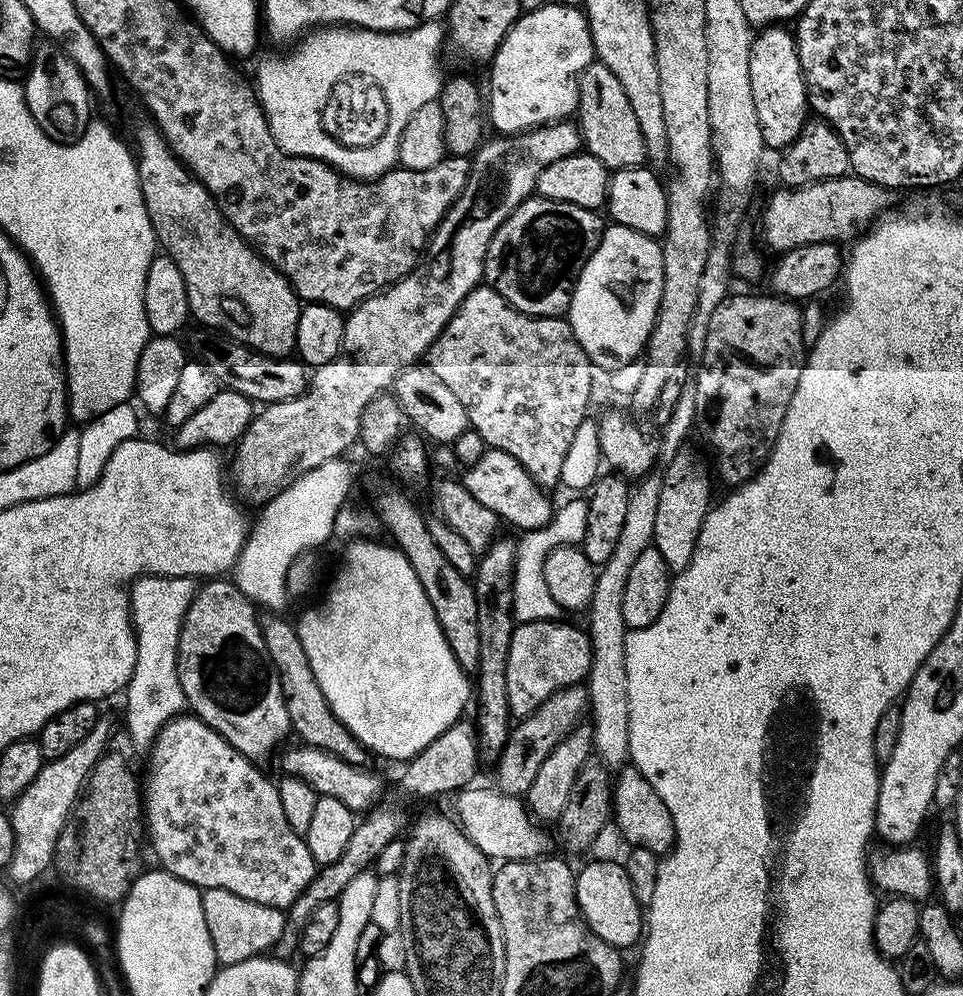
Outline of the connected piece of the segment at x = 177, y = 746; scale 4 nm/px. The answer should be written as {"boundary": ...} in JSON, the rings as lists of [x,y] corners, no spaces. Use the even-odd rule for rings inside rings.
{"boundary":[[[181,714],[179,716],[175,716],[173,720],[169,724],[166,725],[165,728],[156,736],[156,743],[152,745],[150,749],[150,755],[152,757],[148,760],[148,780],[146,776],[146,783],[142,788],[142,812],[146,817],[146,836],[147,839],[152,839],[152,848],[156,851],[156,856],[160,859],[159,867],[163,869],[163,871],[169,872],[170,874],[174,874],[178,878],[182,878],[187,882],[187,884],[192,884],[195,888],[205,889],[205,888],[221,888],[222,890],[230,890],[230,894],[238,894],[238,898],[246,898],[250,902],[258,902],[262,906],[266,906],[267,908],[278,908],[281,910],[288,910],[288,907],[291,906],[292,903],[295,902],[296,899],[299,898],[300,895],[303,894],[304,891],[307,890],[308,887],[312,884],[312,879],[316,876],[316,871],[318,871],[318,865],[316,860],[310,854],[310,850],[306,846],[306,842],[304,841],[303,835],[299,832],[295,832],[294,829],[290,826],[290,822],[286,822],[286,814],[282,814],[282,798],[278,798],[278,787],[275,783],[271,784],[270,781],[264,777],[263,767],[257,766],[253,761],[247,760],[245,756],[238,751],[234,746],[230,746],[230,742],[226,742],[226,738],[222,738],[222,734],[218,734],[213,728],[210,726],[206,726],[206,722],[202,722],[195,714]]]}

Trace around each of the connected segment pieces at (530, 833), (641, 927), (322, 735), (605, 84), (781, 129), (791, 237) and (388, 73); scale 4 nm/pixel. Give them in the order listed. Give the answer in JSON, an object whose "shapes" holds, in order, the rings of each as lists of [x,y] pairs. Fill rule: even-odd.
{"shapes":[[[[469,786],[455,793],[455,819],[461,832],[470,838],[478,850],[492,862],[507,862],[510,860],[534,860],[543,857],[552,840],[543,832],[537,823],[527,803],[520,796],[507,796],[504,792],[491,788],[476,788]]],[[[592,860],[584,869],[575,873],[576,877],[576,898],[577,906],[584,917],[588,928],[602,938],[602,941],[609,944],[610,947],[617,950],[625,950],[632,943],[641,939],[642,933],[646,928],[646,916],[642,911],[642,906],[638,902],[638,898],[634,898],[634,889],[630,886],[630,874],[626,874],[623,863],[617,860]]],[[[268,614],[260,620],[262,638],[266,642],[266,650],[270,654],[270,662],[278,670],[278,678],[282,686],[282,698],[286,702],[286,714],[290,714],[290,726],[295,735],[300,735],[309,748],[326,750],[338,758],[351,764],[367,765],[370,753],[356,741],[354,734],[346,730],[346,726],[334,714],[330,702],[326,702],[326,694],[322,694],[322,686],[318,686],[318,678],[314,678],[314,670],[310,670],[310,658],[306,658],[306,650],[302,646],[302,638],[298,638],[296,625],[290,619],[283,620],[283,615]]],[[[593,62],[582,70],[578,82],[578,127],[582,137],[583,147],[594,158],[598,158],[609,170],[617,168],[638,168],[647,161],[648,151],[646,142],[642,138],[642,130],[638,126],[638,118],[634,118],[634,109],[630,106],[630,98],[626,98],[626,90],[622,90],[622,82],[614,78],[610,66],[599,62]]],[[[769,26],[755,33],[750,50],[750,85],[762,138],[769,149],[789,148],[810,116],[808,91],[798,62],[796,37],[784,26]]],[[[855,174],[814,182],[801,188],[780,186],[777,189],[765,202],[764,213],[760,216],[764,240],[776,254],[789,252],[798,246],[810,246],[814,242],[844,242],[855,224],[871,225],[877,217],[889,211],[889,189]]],[[[427,20],[425,24],[420,24],[409,32],[375,32],[369,28],[328,26],[305,35],[300,42],[289,54],[288,60],[284,56],[276,56],[273,60],[262,61],[256,72],[256,80],[254,79],[257,97],[264,107],[264,116],[280,149],[289,152],[291,156],[320,160],[337,172],[365,182],[375,181],[377,176],[392,171],[398,164],[402,134],[406,130],[406,122],[410,122],[410,114],[415,114],[421,106],[426,106],[426,102],[437,99],[436,59],[440,56],[439,48],[446,44],[445,25],[440,20]],[[346,71],[363,71],[378,76],[380,83],[387,89],[388,104],[392,104],[392,124],[388,124],[387,132],[383,132],[383,137],[378,142],[360,150],[345,150],[340,145],[332,144],[332,140],[324,136],[319,125],[319,115],[330,98],[329,84],[332,84],[332,77]]]]}

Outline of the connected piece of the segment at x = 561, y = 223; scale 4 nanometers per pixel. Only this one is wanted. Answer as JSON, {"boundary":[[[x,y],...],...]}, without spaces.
{"boundary":[[[539,194],[523,200],[512,211],[510,218],[502,222],[486,250],[484,280],[487,287],[502,294],[511,308],[517,308],[527,316],[563,317],[572,301],[572,291],[576,289],[584,264],[592,257],[592,249],[597,248],[604,237],[606,220],[600,215],[599,211],[574,206],[570,202],[548,200]]]}

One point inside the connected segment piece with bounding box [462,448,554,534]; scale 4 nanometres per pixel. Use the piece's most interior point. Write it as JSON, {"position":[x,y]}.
{"position":[498,481]}

